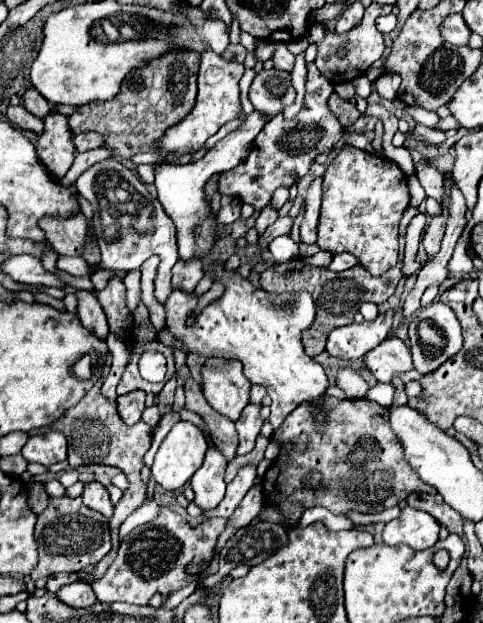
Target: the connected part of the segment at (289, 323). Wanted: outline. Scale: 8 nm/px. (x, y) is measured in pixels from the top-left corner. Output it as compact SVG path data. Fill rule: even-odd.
M212 261L204 273L214 275L214 281L224 283L222 297L208 303L194 317L194 325L188 325L186 321L198 307L200 295L194 291L176 291L172 287L168 303L164 303L166 329L188 349L188 353L240 359L250 383L266 387L272 399L272 413L268 421L272 427L280 427L288 413L292 413L300 403L314 401L324 395L328 387L322 365L306 355L300 339L300 333L314 321L314 301L308 293L272 295L264 289L256 289L248 279L240 277L236 269L226 269L222 261Z

